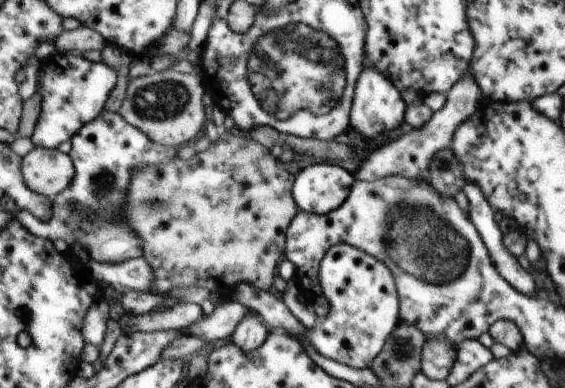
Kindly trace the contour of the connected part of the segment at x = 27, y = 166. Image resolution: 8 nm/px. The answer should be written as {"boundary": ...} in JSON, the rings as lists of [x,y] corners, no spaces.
{"boundary":[[[33,148],[20,162],[25,187],[56,200],[74,179],[74,166],[69,154],[58,149]]]}

